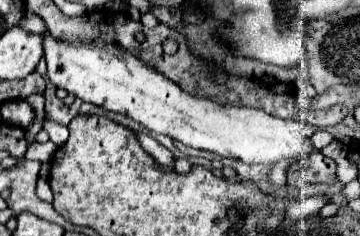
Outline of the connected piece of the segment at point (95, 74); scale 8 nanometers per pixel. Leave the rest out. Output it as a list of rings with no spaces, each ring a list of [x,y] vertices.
[[[48,32],[44,34],[44,44],[48,78],[56,88],[64,88],[104,110],[126,114],[148,130],[166,134],[190,148],[208,150],[246,164],[276,164],[288,158],[300,160],[316,152],[312,140],[300,134],[298,122],[282,120],[256,108],[230,108],[188,96],[174,82],[116,44],[104,46],[100,40],[92,44],[68,44],[52,38]]]

